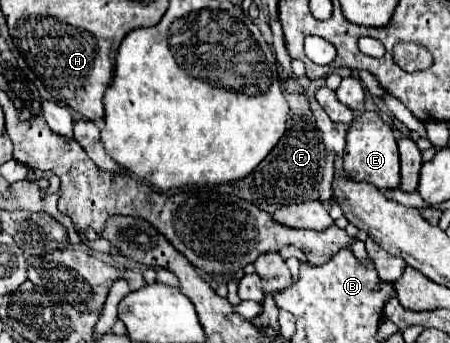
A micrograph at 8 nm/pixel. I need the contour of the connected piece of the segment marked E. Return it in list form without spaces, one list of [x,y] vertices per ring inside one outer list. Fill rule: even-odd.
[[[362,112],[356,116],[346,132],[346,152],[344,152],[344,172],[348,178],[364,180],[374,184],[380,190],[396,188],[400,182],[400,162],[398,162],[398,146],[392,134],[392,128],[376,114]]]

